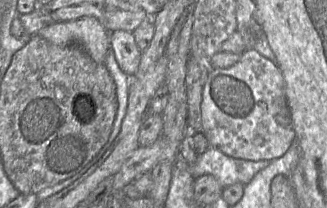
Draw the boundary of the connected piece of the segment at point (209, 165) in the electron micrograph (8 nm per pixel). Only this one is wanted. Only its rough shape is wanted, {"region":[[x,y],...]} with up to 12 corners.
{"region":[[209,147],[187,169],[225,188],[247,185],[270,161],[236,159]]}

